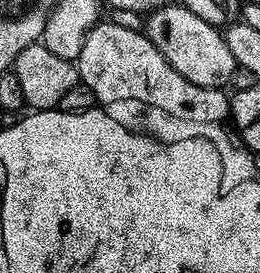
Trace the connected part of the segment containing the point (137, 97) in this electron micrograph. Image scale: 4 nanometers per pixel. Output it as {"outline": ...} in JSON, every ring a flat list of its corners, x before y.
{"outline":[[123,27,116,31,103,30,96,29,88,34,83,52,77,60,81,83,93,89,99,101,138,101,160,107,174,118,186,119,189,123,223,125,231,119,231,99,223,91,206,91,203,87,194,87,171,67,166,54,146,34,138,35]]}

